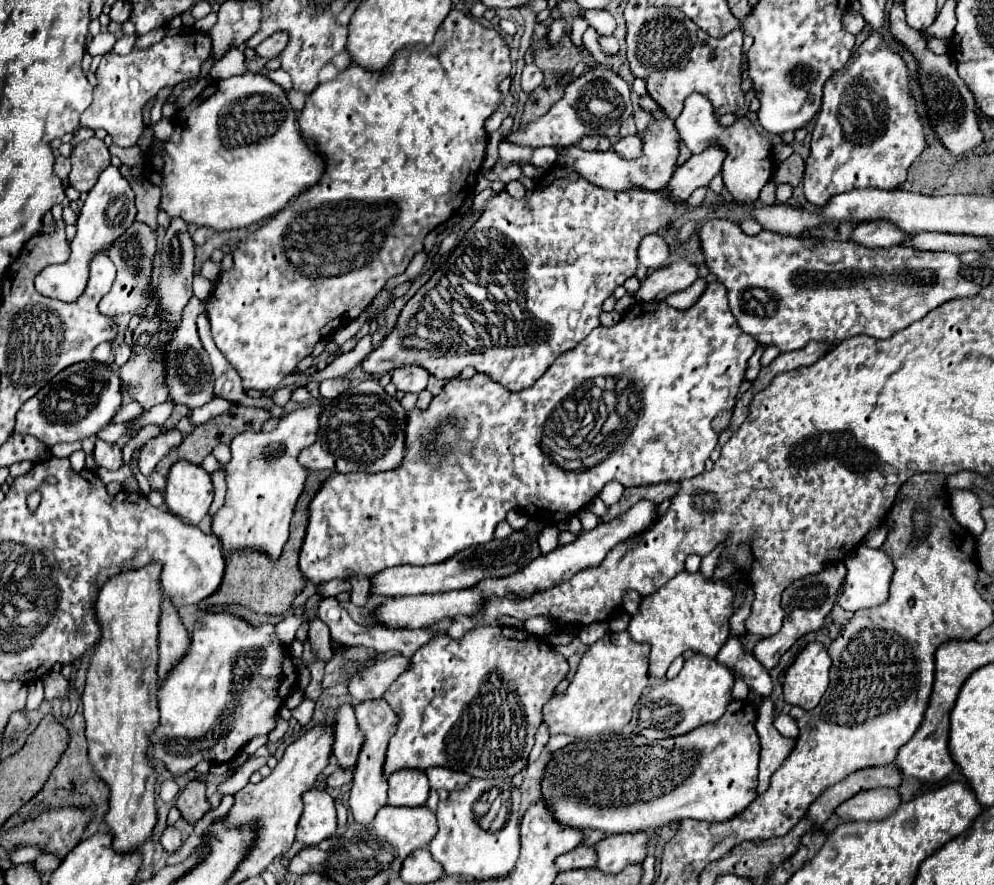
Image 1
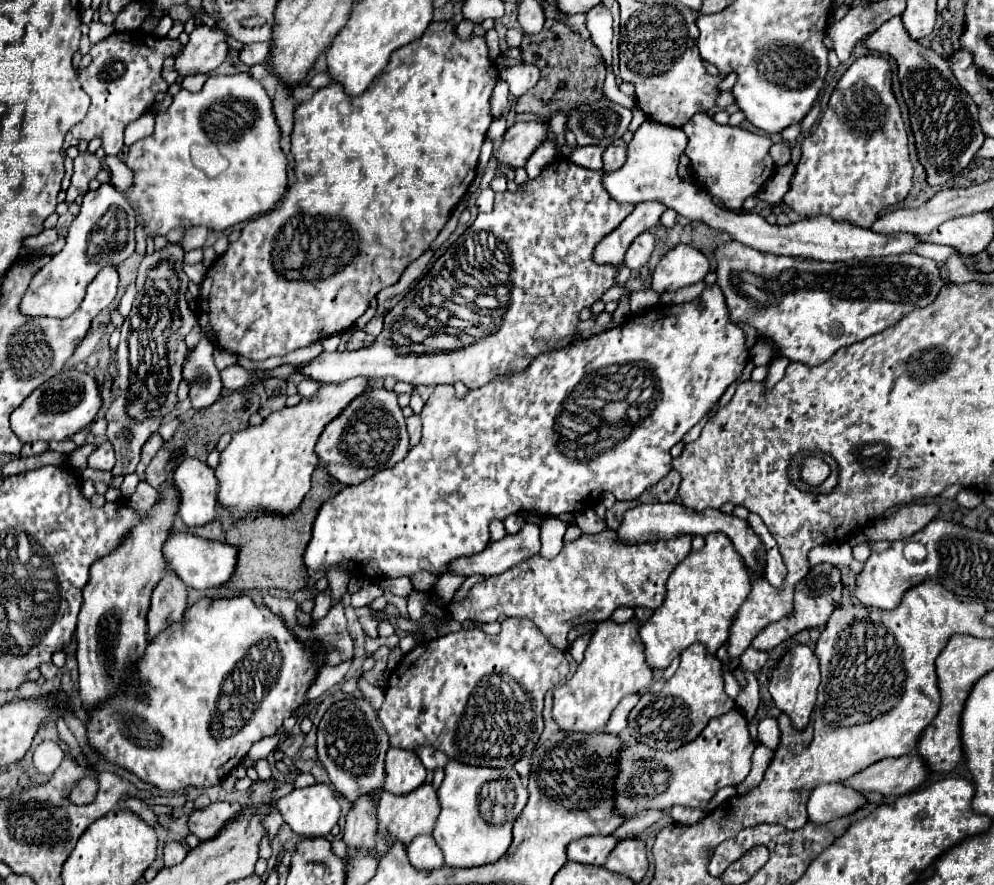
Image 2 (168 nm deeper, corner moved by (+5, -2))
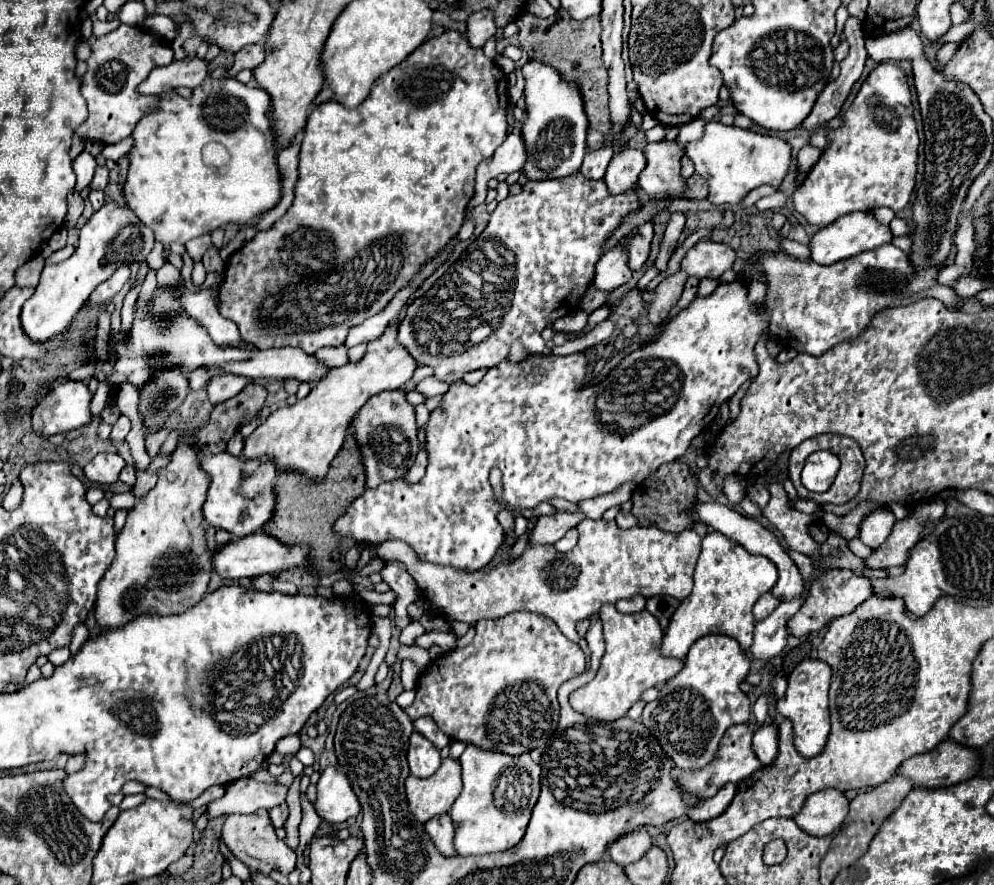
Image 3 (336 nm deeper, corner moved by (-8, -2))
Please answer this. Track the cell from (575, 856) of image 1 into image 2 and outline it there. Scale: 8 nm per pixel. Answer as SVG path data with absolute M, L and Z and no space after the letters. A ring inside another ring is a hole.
M590 835L568 845L568 859L586 865L604 865L616 843L618 837L614 835Z

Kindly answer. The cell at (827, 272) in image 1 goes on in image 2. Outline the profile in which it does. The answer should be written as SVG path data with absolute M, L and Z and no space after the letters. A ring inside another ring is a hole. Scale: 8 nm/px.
M730 241L716 251L718 259L718 285L726 297L732 323L748 323L756 327L762 339L770 339L776 345L780 357L800 361L810 367L828 361L838 349L848 347L868 335L880 333L898 323L914 307L930 305L940 287L940 271L936 261L908 253L890 255L880 259L852 259L840 263L820 263L814 259L800 259L790 255L774 255L756 251L740 241Z

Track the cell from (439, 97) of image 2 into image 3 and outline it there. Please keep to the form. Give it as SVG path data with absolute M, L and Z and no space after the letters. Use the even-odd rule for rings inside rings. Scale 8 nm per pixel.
M445 31L439 37L427 39L421 47L417 47L407 59L403 59L397 67L383 73L373 89L371 95L357 107L349 109L343 103L325 101L317 105L311 115L307 117L305 135L301 141L301 153L299 153L299 181L295 185L295 201L289 207L289 211L273 223L269 231L257 233L251 241L247 241L239 251L231 255L231 263L227 261L223 283L219 287L217 305L219 313L241 329L241 339L245 343L253 343L259 349L269 347L301 347L305 353L313 355L319 347L329 345L343 345L347 331L355 325L361 325L365 319L379 313L403 287L411 283L411 279L421 271L421 267L441 251L441 247L447 245L451 237L455 237L465 221L465 209L469 199L473 197L475 189L475 169L481 161L489 159L495 149L505 141L507 137L507 107L509 107L509 95L507 95L507 77L503 75L501 67L487 59L483 49L469 47L471 43L467 37L459 31ZM303 289L313 289L313 295L301 295Z

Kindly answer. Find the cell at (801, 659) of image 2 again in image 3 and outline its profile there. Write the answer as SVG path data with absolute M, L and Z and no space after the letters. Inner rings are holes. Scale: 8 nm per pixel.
M803 659L787 677L787 691L777 701L777 711L793 721L793 733L795 733L795 747L805 757L815 757L823 751L827 735L829 735L829 705L827 705L827 693L831 683L833 671L827 663L819 659Z

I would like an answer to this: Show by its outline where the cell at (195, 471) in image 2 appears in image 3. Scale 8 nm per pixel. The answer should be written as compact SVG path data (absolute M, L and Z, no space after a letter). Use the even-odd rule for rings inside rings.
M229 453L223 455L207 455L201 461L201 469L211 477L211 485L207 489L207 501L203 505L205 521L215 529L231 531L235 537L245 537L249 533L259 531L273 513L273 483L275 483L275 467L271 459L253 461L253 475L243 479L245 459L233 457Z

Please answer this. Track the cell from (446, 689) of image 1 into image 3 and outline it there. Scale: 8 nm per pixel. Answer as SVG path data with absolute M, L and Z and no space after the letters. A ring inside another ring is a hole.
M513 613L475 625L473 643L457 647L419 675L415 701L405 709L411 721L431 717L455 741L511 757L543 747L557 729L557 689L585 671L585 653L569 641L553 619Z

